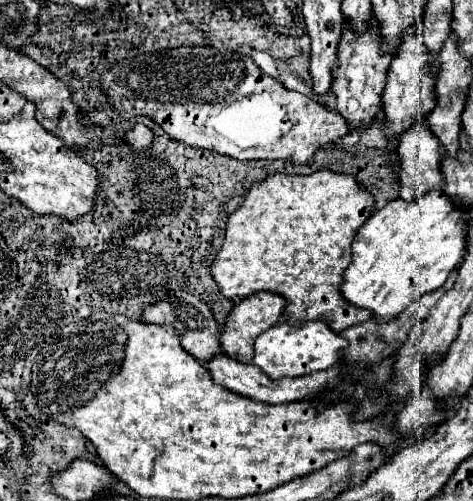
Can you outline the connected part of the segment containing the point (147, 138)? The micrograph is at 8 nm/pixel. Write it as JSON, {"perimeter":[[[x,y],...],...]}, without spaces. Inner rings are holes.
{"perimeter":[[[138,123],[138,125],[134,127],[134,131],[126,131],[124,141],[130,143],[130,145],[134,145],[136,149],[138,149],[138,147],[146,147],[146,145],[152,143],[152,131],[150,131],[146,125]]]}

